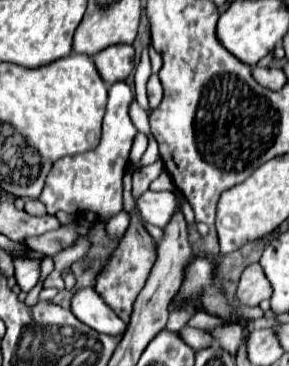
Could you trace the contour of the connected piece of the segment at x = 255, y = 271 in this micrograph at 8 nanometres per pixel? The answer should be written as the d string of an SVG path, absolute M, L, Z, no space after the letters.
M253 263L243 271L243 277L239 281L235 297L237 297L237 301L253 307L253 305L259 305L263 299L269 299L271 291L273 291L271 283L265 277L261 265Z

